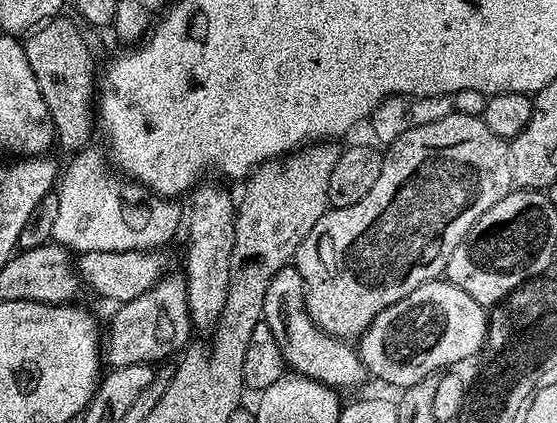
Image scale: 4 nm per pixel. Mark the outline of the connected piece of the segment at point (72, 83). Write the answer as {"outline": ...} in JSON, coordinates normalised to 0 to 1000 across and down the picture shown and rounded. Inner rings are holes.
{"outline":[[[106,38],[59,69],[45,83],[41,109],[59,184],[79,227],[86,284],[97,298],[104,350],[138,362],[153,352],[165,312],[172,307],[172,165],[169,137],[145,76],[118,45]]]}

